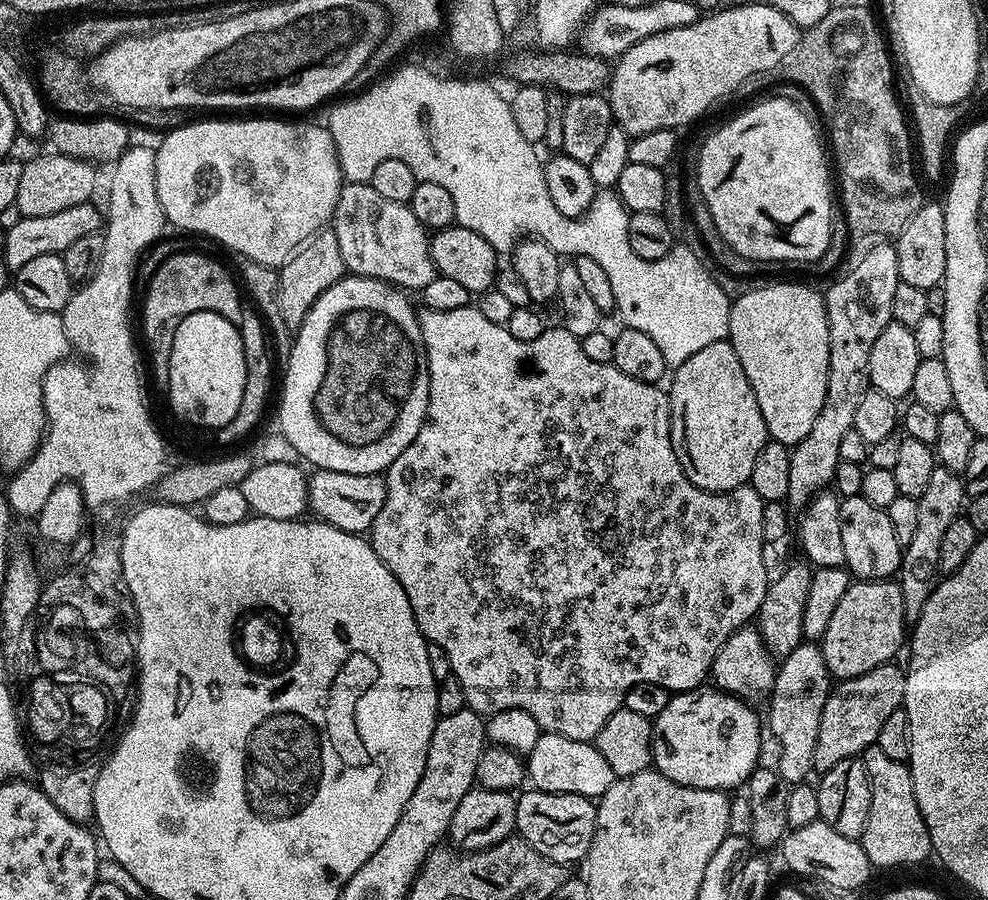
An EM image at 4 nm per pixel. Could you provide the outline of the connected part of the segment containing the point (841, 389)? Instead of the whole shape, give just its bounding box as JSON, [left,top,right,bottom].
[786,242,899,510]

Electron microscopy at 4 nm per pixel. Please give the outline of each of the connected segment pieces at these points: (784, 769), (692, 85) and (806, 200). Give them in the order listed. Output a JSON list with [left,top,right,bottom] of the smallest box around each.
[[766,642,834,786],[606,2,801,138],[696,96,834,262]]

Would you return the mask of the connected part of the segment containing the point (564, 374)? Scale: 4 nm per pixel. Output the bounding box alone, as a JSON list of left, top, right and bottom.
[370,306,770,742]

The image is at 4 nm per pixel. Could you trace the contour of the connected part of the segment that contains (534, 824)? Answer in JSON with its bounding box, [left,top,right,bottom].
[516,790,596,866]

